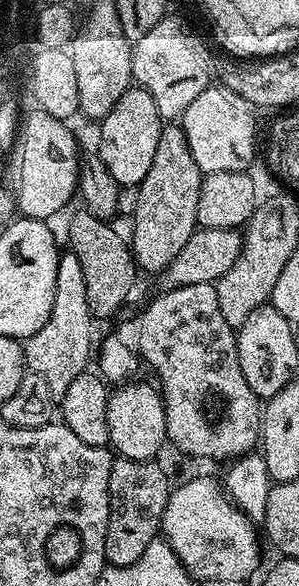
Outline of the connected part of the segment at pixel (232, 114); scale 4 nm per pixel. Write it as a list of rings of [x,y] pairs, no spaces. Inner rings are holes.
[[[221,85],[207,87],[182,114],[180,126],[188,137],[188,149],[196,157],[203,173],[211,171],[246,171],[254,159],[254,146],[260,139],[254,136],[254,115],[249,103]]]

